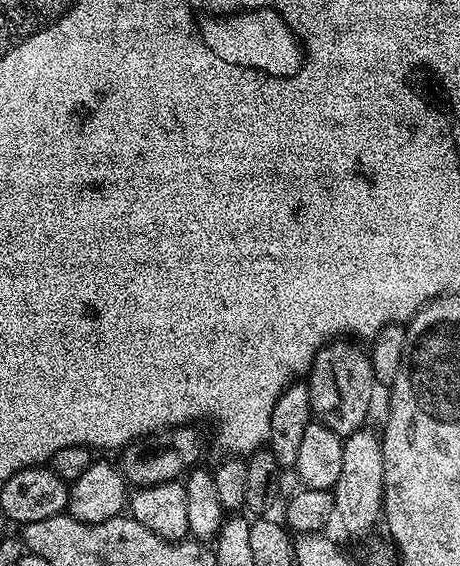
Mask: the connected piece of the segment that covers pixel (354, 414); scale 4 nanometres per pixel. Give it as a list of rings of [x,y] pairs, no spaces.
[[[351,339],[330,341],[315,356],[311,371],[305,378],[312,418],[344,439],[368,424],[371,400],[375,397],[375,389],[377,390],[368,350],[359,345],[362,344]]]

